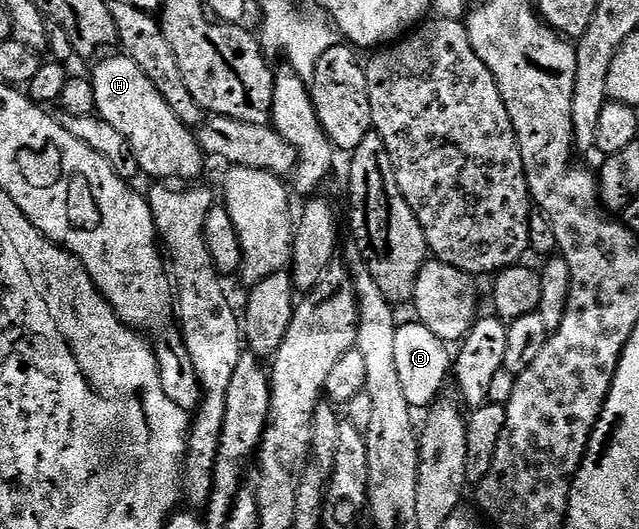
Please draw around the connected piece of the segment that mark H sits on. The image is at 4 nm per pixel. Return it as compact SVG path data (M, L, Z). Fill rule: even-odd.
M116 53L112 59L100 58L95 72L89 75L93 85L95 109L101 118L114 125L125 141L129 141L129 149L133 149L133 157L137 157L137 165L144 176L152 175L155 181L195 181L203 171L205 152L199 145L196 132L186 127L169 109L165 97L153 89L153 81L133 65L128 55Z

